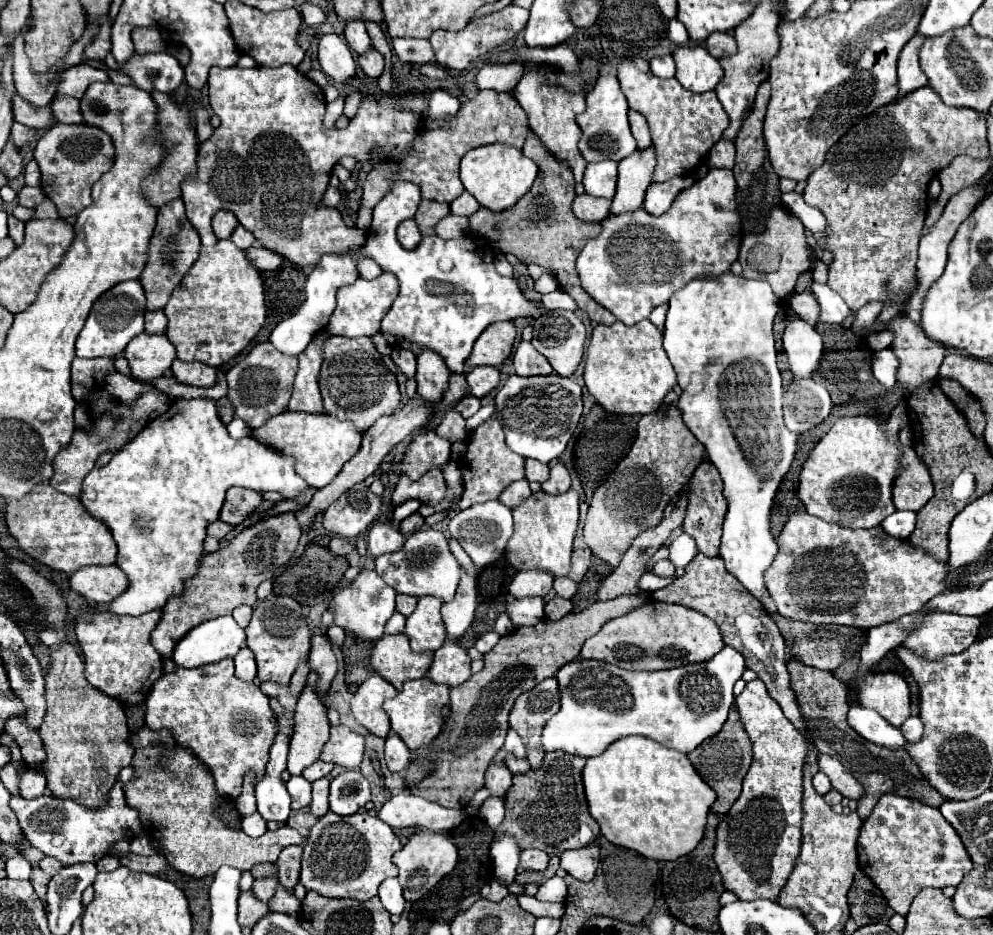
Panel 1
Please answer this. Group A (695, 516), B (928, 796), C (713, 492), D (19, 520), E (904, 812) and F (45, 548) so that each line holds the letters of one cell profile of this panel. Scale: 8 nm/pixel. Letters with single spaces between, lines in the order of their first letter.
A C
B
D F
E

